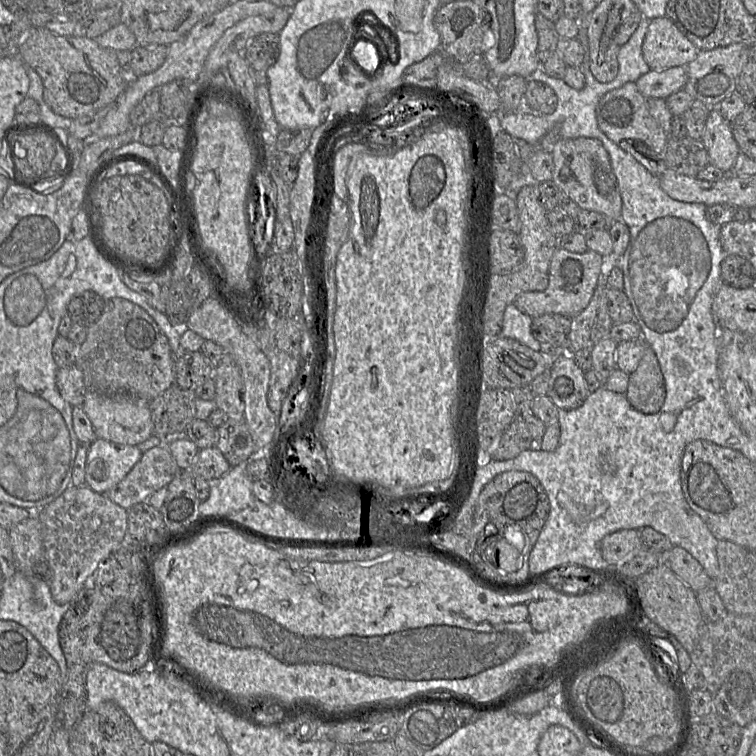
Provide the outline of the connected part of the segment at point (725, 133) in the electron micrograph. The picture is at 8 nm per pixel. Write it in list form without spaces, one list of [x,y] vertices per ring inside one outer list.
[[[717,108],[709,110],[701,141],[708,153],[709,164],[726,174],[731,174],[740,150],[734,139],[730,122]]]

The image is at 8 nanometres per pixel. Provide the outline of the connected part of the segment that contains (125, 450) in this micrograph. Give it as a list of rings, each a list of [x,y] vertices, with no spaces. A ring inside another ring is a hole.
[[[97,438],[89,445],[85,485],[96,493],[107,492],[125,478],[142,454],[137,446]]]

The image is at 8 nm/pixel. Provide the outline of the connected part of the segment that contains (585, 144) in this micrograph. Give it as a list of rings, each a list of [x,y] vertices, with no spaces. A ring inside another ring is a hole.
[[[594,138],[559,139],[551,150],[553,158],[552,181],[581,209],[597,211],[608,220],[619,220],[622,199],[609,155],[602,143]]]

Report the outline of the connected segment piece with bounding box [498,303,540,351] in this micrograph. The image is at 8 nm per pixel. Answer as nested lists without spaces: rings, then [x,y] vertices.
[[[511,303],[504,310],[502,326],[498,336],[514,339],[532,350],[540,351],[540,343],[531,334],[531,322],[532,317],[520,312]]]

